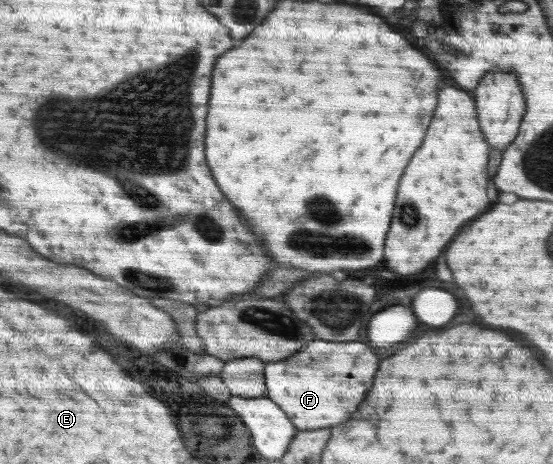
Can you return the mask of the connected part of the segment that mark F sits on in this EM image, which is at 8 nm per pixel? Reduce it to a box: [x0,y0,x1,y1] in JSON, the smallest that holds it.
[264,342,379,431]

